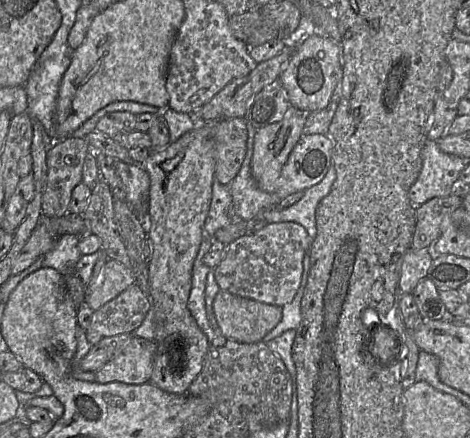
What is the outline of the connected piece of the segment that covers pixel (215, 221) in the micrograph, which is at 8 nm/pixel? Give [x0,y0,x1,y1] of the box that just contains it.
[204,178,233,238]

